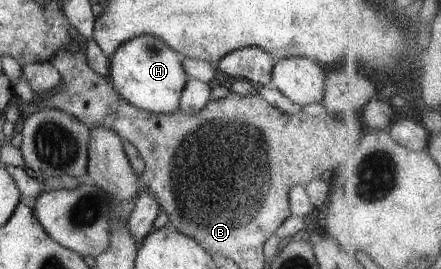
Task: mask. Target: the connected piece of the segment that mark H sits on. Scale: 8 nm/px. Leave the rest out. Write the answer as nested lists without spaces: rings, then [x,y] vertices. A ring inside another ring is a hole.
[[[135,36],[123,42],[109,57],[110,84],[122,100],[143,112],[174,112],[179,108],[179,98],[187,80],[181,65],[182,59],[181,55],[168,48],[159,38]]]

